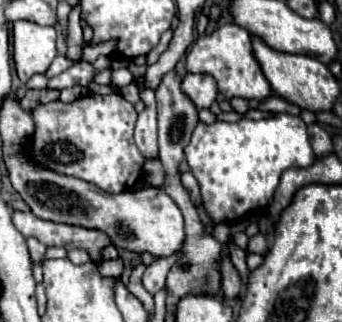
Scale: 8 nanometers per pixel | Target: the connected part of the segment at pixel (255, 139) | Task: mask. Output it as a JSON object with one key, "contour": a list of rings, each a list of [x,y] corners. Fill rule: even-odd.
{"contour":[[[286,112],[262,120],[242,118],[240,122],[200,122],[184,152],[186,162],[200,184],[202,204],[218,224],[234,222],[250,210],[268,206],[284,170],[308,168],[316,160],[306,122],[300,116]]]}

